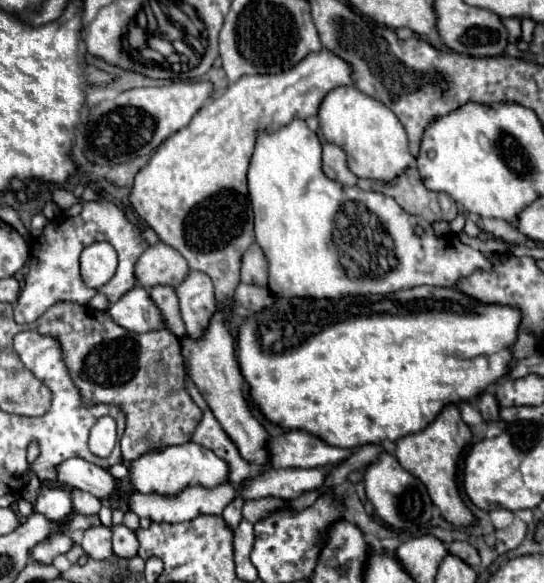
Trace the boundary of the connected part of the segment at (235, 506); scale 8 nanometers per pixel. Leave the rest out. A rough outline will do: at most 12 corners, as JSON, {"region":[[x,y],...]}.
{"region":[[234,499],[222,519],[234,529],[242,519],[242,499]]}

